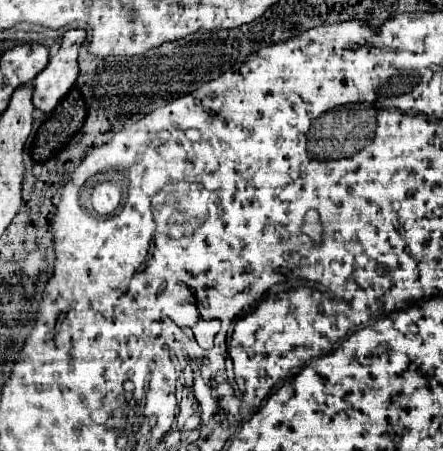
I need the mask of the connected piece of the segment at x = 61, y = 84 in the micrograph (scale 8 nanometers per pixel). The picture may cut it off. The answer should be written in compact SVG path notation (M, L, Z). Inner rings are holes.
M68 30L60 42L60 50L50 56L48 66L32 80L32 104L40 112L50 112L66 96L78 78L78 50L86 38L84 30Z

